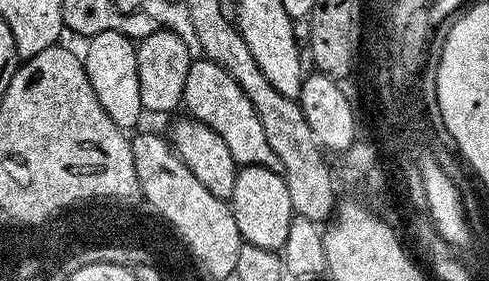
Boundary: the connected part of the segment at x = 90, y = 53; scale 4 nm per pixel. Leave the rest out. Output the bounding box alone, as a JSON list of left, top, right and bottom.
[83,31,143,129]

